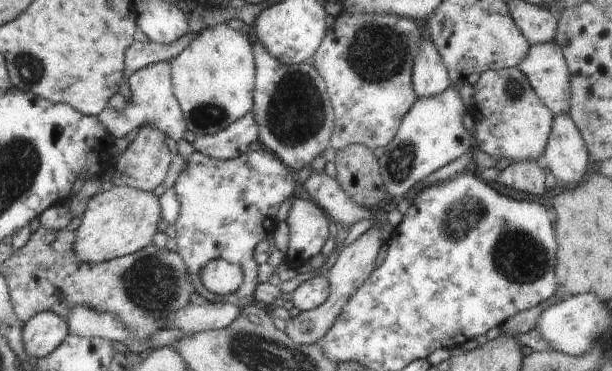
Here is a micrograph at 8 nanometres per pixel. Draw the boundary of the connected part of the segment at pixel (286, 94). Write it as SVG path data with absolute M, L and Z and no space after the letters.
M257 41L252 45L255 60L254 104L251 113L258 125L259 140L296 174L329 147L335 114L323 77L311 62L283 64Z

